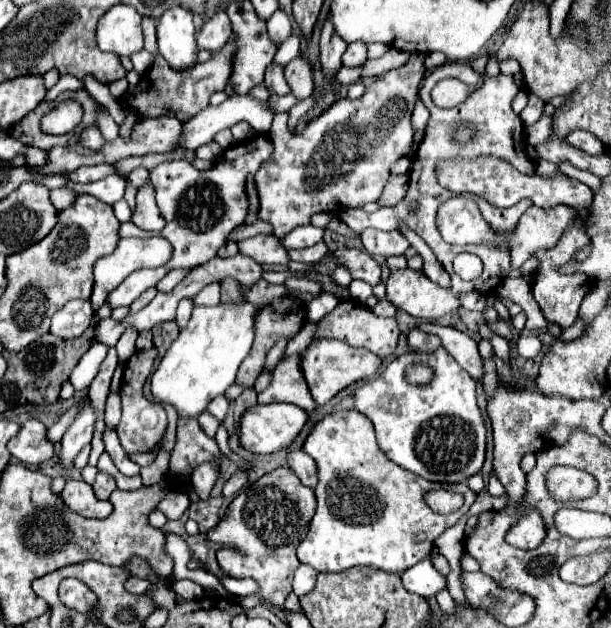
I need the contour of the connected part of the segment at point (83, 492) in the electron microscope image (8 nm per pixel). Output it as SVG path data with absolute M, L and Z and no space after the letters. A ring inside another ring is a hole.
M68 480L60 494L74 512L88 518L106 518L110 514L110 502L98 500L92 486L82 480Z

